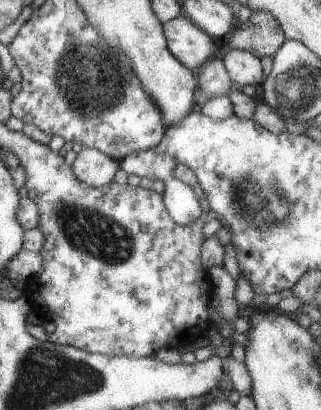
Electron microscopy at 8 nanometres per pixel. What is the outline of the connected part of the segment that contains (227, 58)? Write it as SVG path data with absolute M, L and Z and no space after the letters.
M231 49L223 56L225 67L232 81L239 85L259 85L265 78L261 60L255 54L247 50Z

